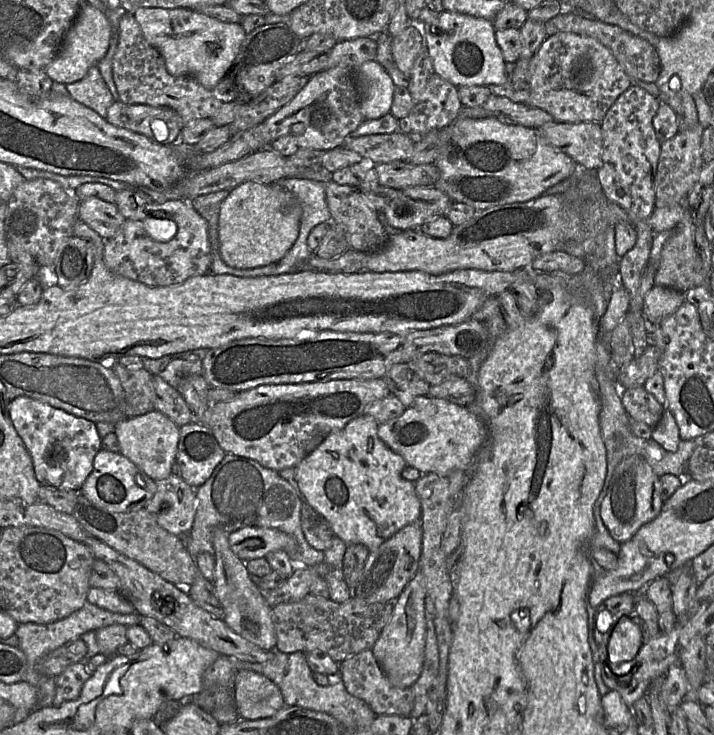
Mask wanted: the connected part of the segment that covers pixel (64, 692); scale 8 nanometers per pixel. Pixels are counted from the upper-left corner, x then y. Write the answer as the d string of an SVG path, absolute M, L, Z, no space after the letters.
M83 661L69 665L55 678L56 694L53 706L58 707L66 701L77 699L84 683L90 678L91 674Z

